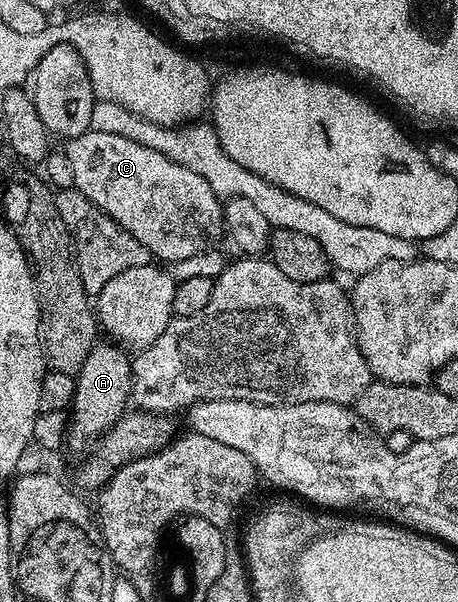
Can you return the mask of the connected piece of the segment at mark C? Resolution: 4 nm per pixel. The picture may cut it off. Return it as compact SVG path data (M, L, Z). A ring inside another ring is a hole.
M88 130L83 135L69 136L65 143L64 154L72 169L74 187L82 191L92 205L146 246L155 260L171 265L188 257L196 257L215 242L213 239L218 234L223 234L223 200L212 193L212 185L208 185L200 173L192 173L192 169L164 157L164 153L156 153L156 149L148 149L148 145L128 141L128 137L120 137L116 133Z

